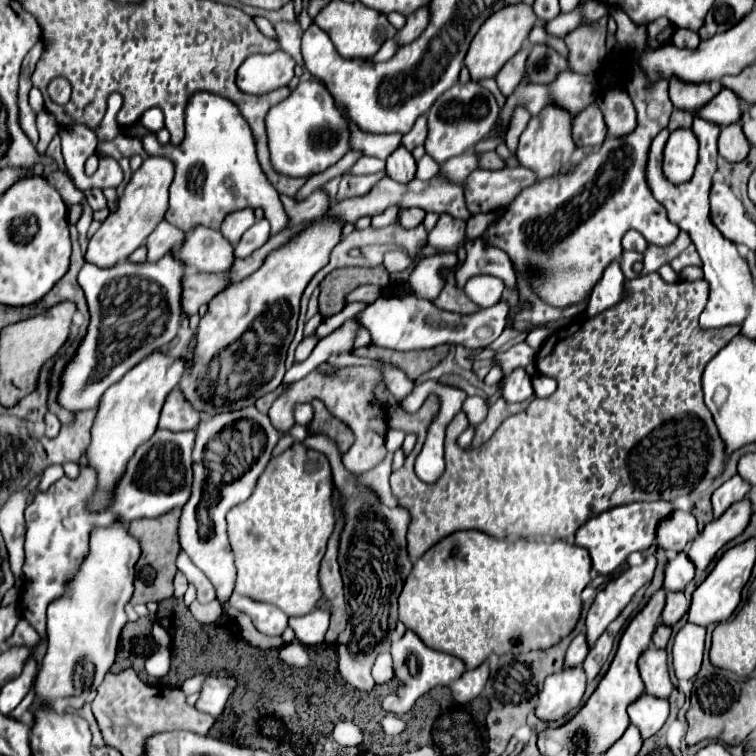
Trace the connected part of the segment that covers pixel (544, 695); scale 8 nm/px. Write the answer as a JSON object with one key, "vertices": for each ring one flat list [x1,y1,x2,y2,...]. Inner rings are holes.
{"vertices":[[564,668,546,678,542,692,538,694,536,718,554,722,570,714,582,700,586,690,586,674,582,668]]}

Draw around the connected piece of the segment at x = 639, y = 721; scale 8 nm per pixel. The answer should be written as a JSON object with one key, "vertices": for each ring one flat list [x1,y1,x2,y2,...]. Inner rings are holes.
{"vertices":[[644,692,640,700,634,700,634,704,628,706,628,716,630,722,638,726,642,738,650,738,668,718,668,700,658,700,658,696]]}

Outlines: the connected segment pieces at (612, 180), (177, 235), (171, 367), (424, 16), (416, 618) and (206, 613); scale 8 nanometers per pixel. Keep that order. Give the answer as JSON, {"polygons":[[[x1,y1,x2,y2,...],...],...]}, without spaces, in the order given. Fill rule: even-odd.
{"polygons":[[[610,8,610,14,614,16,614,20,616,20,616,24,618,24,618,30,616,30,616,38,618,38,618,44,622,46,622,50,626,52,626,56,628,56,628,62,630,62,630,72,628,72,628,76,626,76,626,88,628,88,628,94,630,94,630,98,632,98,632,102,634,102,634,108,636,108,636,114,638,114,638,126,636,126,636,130,634,132,630,132,628,136,620,136,620,138,608,138,602,146,600,146,600,150,598,152,592,152,590,156,586,156,578,166,576,166,576,170,572,172,572,174,566,174,566,176,554,176,554,178,546,178,546,180,542,180,542,182,538,182,538,184,534,184,534,186,530,186,530,188,526,188,526,190,522,190,522,194,512,202,512,208,508,206,508,210,506,210,506,214,496,222,496,226,492,224,488,230,486,230,486,234,484,234,484,238,486,238,486,242,490,244,490,246,498,246,498,248,502,248,510,258,512,258,512,262,516,264,516,266,534,266,536,270,538,270,538,274,534,276,534,288,536,288,536,292,538,292,538,296,542,298,542,300,546,300,550,306,570,306,570,304,576,304,576,302,580,302,580,300,584,300,588,294,590,294,590,290,594,288,594,284,600,280,600,276,602,276,602,272,604,272,604,268,612,262,612,260,618,260,620,258,620,254,622,254,622,244,620,244,620,240,622,240,622,236,624,236,624,232,628,232,628,230,638,230,648,242,654,242,656,246,668,246,668,244,672,244,674,240,676,240,676,236,678,236,678,232,680,232,680,228,676,228,676,224,672,224,670,220,668,220,668,214,666,214,666,208,652,196,652,190,648,188,648,184,646,184,646,164,648,164,648,148,650,148,650,144,652,144,652,140,656,138,656,134,660,132,660,130,664,130,666,126,668,126,668,118,670,118,670,112,672,112,672,102,670,102,670,98,668,98,668,82,666,80,648,80,648,74,640,68,640,56,642,56,642,52,646,50,646,46,648,46,648,32,646,32,646,26,642,26,642,24,632,24,632,20,630,20,630,16,622,10,622,8]],[[162,220,158,224,158,228,148,236,146,246,148,246,148,260,160,260,168,250,172,250,176,244,180,244,180,240,184,240,184,232,176,230,172,224,168,224,166,220]],[[152,352,140,364,136,364,122,380,112,384,100,400,100,408,92,426,92,442,88,446,90,468,98,472,98,492,88,502,88,508,98,512,106,508,112,500,112,492,116,488,118,478,124,474,128,460,136,452,136,448,152,438,158,426,158,416,166,396,178,386,186,370,184,358,170,356,164,352]],[[426,4,424,8,418,8,416,12,412,12,412,14,408,16,406,26,404,26,404,28,398,32,398,36,396,36,398,46,404,46,404,44,416,40,416,38,424,32,424,28,428,26,428,8,430,8,430,6]],[[462,530,462,532,454,532,450,536,446,536,444,540,440,540,438,544,434,544,412,568,402,594,398,598,400,604,400,620,404,622,406,628,410,628,412,632,416,632,420,636,420,640,434,648,434,650,442,650,446,654,454,654,456,658,460,658,468,670,478,668,490,654,506,654,506,652,514,652,516,648,520,648,520,652,530,652,530,650,544,650,550,648,554,644,558,644,564,636,568,636,578,618,580,618,580,610,582,610,582,600,580,594,586,588,586,584,590,582,590,554,586,548,576,546,576,544,568,544,564,540,556,540,556,542,528,542,524,538,492,538,480,530]],[[194,600,192,606,190,606,190,612,194,614,194,618,196,618,198,622,202,622,202,624,212,624,212,622,216,622,216,620,220,618,222,608,220,608,218,600,214,600,214,602,210,602,210,604,200,604,198,600]]]}

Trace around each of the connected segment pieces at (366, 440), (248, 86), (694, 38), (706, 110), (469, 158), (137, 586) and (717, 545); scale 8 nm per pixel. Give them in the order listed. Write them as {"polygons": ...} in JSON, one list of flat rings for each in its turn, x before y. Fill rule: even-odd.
{"polygons":[[[352,366,346,370,338,370,334,374,324,374,320,368,312,370,308,376,304,376,298,382,292,382,272,404,268,416,272,424,280,430,280,414,292,414,292,408,296,404,296,398,316,398,316,394,326,394,326,406,332,416,342,420,352,432,354,432,354,444,348,450,348,454,342,456,342,462,348,472,354,476,360,476,374,468,374,464,380,464,386,456,386,430,388,420,384,416,382,402,374,396,374,388,384,380,382,368,376,366]],[[284,50,252,54,238,70,238,88,246,94,266,94,294,78,294,60]],[[676,28,672,34,672,44,676,48,696,48,700,44,700,36,692,30,684,30,684,28]],[[722,88,720,94,716,94,708,104,704,104,704,108,700,108,700,112,696,116,710,120,714,124,726,126,732,122,740,120,740,100,736,94,732,94,732,90]],[[464,152,462,156,456,156,452,160,446,160,440,168,440,174,450,178,450,180,456,180,456,182,464,182,466,176,470,172,474,172,476,168,480,168,478,164,478,156,472,154,472,152]],[[172,510,160,518,142,518,142,520,132,520,132,524,128,524,128,532,140,542,142,554,140,560,136,562,136,576,134,576,134,594,130,604,148,604,148,602,160,602,172,596,174,588,172,588,172,578,176,574,176,556,180,550,178,544,178,520,180,520,180,512]],[[744,498,732,504,732,508,728,508,728,512,724,512,718,520,712,520,688,550,688,556,696,564,696,570,698,572,706,570,716,552,744,532,750,518,752,518,752,502]]]}

